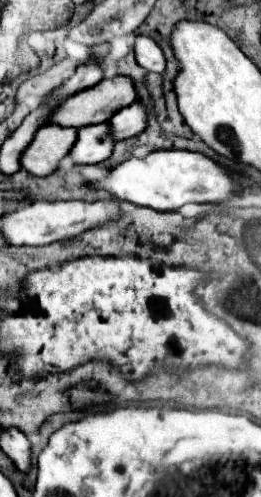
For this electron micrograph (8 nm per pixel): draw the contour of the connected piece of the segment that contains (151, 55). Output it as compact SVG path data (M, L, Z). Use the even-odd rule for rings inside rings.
M139 34L135 40L135 56L137 56L137 64L143 66L147 72L159 72L159 74L165 72L167 66L165 54L153 38Z

